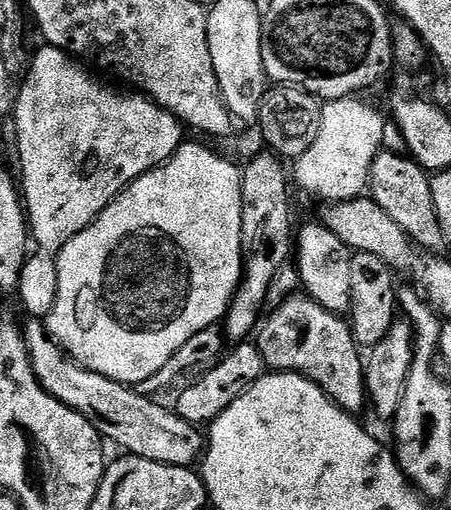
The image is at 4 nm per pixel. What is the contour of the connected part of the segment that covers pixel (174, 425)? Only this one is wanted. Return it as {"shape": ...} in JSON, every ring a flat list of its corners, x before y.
{"shape":[[31,318,26,322,27,354,31,359,35,379,50,396,60,400,66,408,82,414,104,441,112,440,117,447,123,448,119,450,124,453,169,466,189,468,202,457,205,436,196,425,182,420,170,407,162,408,161,405,154,404,149,397,139,393,142,391,113,378,105,378,75,363,59,347,59,341,49,335,42,319]]}

